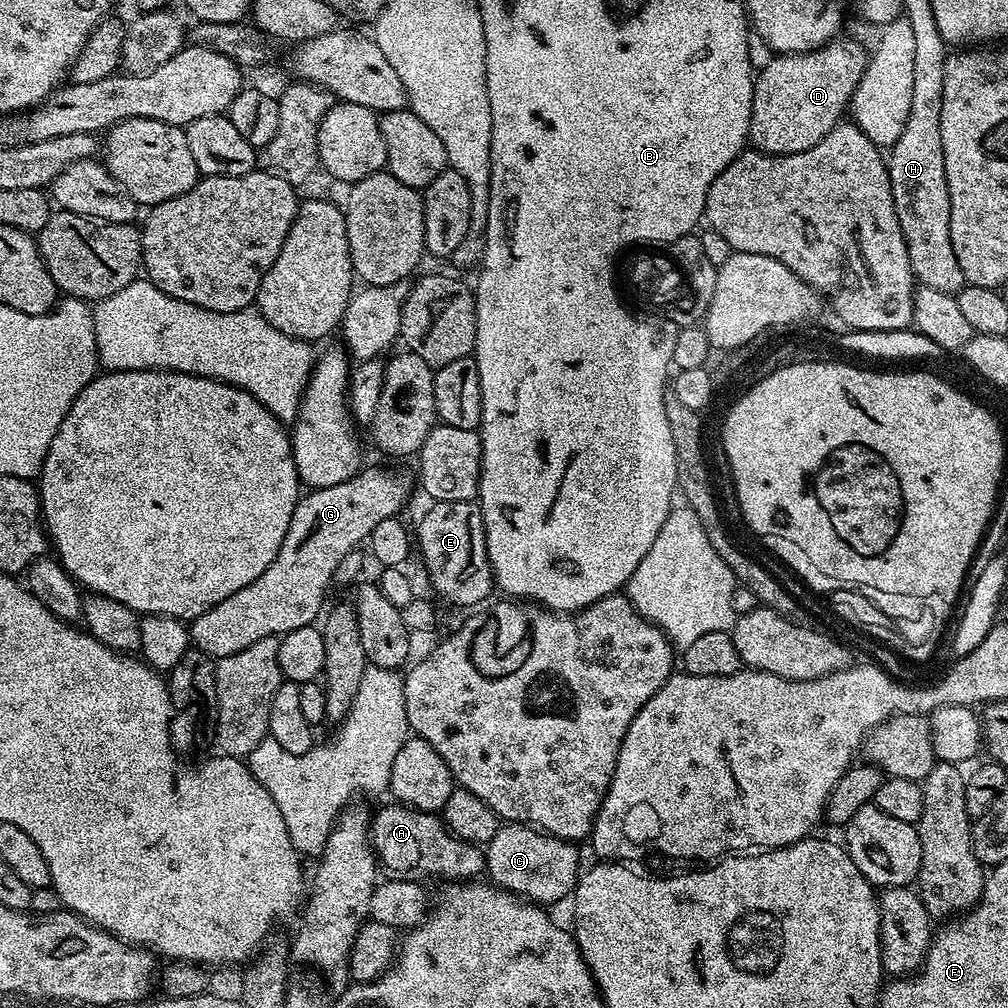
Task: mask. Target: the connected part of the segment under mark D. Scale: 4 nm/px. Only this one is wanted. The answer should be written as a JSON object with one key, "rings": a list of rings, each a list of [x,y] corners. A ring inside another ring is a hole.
{"rings":[[[833,38],[822,48],[812,52],[789,52],[776,54],[764,64],[764,69],[755,73],[752,81],[752,117],[748,139],[757,152],[769,152],[771,156],[789,156],[810,150],[830,134],[830,130],[841,123],[840,116],[849,111],[852,96],[856,92],[864,71],[868,68],[869,49],[852,40]]]}

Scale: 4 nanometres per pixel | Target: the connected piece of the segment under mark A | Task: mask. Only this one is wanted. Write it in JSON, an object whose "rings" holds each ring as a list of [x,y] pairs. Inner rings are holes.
{"rings":[[[388,802],[388,805],[372,816],[372,847],[376,859],[382,865],[385,873],[395,874],[400,878],[413,875],[415,868],[421,868],[428,876],[441,876],[444,882],[472,882],[485,875],[484,848],[478,844],[471,844],[459,840],[454,833],[449,832],[447,824],[435,812],[419,812],[416,808],[409,808],[399,802]]]}

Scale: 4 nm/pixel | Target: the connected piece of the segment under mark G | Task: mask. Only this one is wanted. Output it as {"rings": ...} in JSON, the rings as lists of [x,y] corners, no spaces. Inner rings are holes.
{"rings":[[[368,466],[361,467],[346,482],[338,482],[338,486],[305,491],[290,518],[290,530],[286,530],[286,538],[282,538],[282,546],[268,569],[257,580],[250,582],[250,586],[242,586],[242,590],[230,594],[230,598],[218,602],[191,621],[190,640],[195,651],[213,658],[229,656],[238,654],[238,650],[246,646],[254,646],[254,642],[262,642],[262,638],[279,638],[307,624],[315,625],[321,615],[320,607],[324,604],[324,591],[333,587],[332,575],[338,564],[346,554],[359,549],[367,541],[378,522],[386,522],[386,518],[391,516],[399,517],[407,500],[408,492],[394,473]]]}

